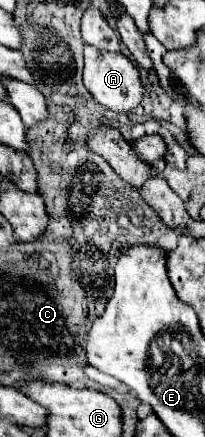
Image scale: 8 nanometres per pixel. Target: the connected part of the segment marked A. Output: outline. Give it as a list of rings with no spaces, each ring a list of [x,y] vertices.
[[[85,44],[85,68],[83,68],[83,84],[91,92],[91,96],[105,108],[115,112],[131,112],[143,100],[143,84],[139,76],[139,68],[121,52],[101,52],[95,46]]]

